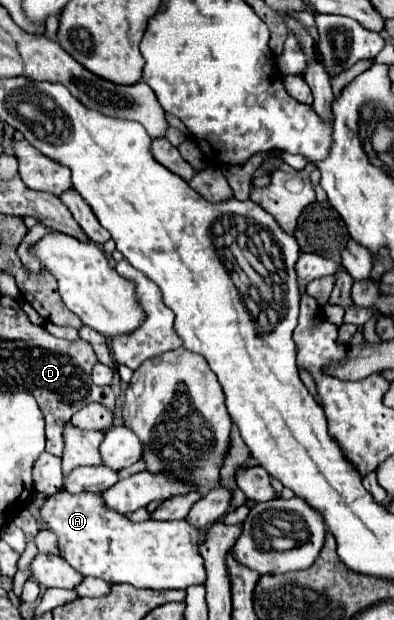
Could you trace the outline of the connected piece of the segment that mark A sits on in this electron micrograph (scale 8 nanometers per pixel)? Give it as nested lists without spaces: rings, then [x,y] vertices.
[[[66,490],[48,496],[40,512],[50,530],[58,534],[62,558],[68,558],[68,564],[76,566],[84,576],[152,590],[186,590],[206,580],[204,560],[198,550],[206,536],[204,530],[188,524],[188,520],[146,520],[136,524],[118,512],[108,512],[108,508],[100,504],[100,494],[70,494]]]

